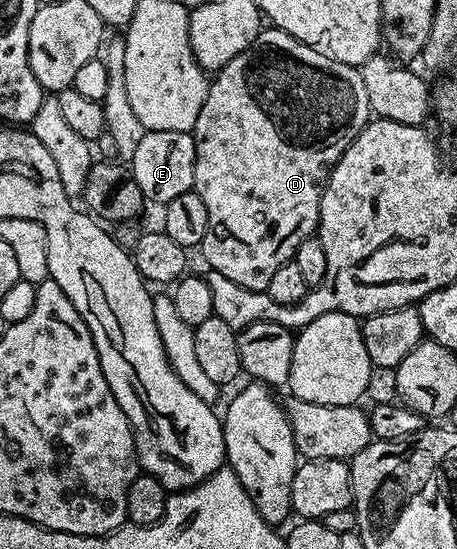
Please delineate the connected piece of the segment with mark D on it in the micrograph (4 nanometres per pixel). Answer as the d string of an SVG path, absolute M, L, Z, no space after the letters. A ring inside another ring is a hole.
M273 26L263 27L254 40L254 45L232 58L228 66L224 66L210 80L208 98L204 98L204 106L200 106L200 118L196 118L196 126L192 133L196 146L196 170L194 171L193 191L200 198L204 198L204 206L208 206L208 234L204 234L200 245L200 253L210 263L213 271L224 274L224 278L232 278L236 286L244 286L253 292L264 292L268 282L280 266L293 261L300 242L304 242L309 236L315 235L319 225L320 202L322 190L330 172L334 169L341 156L352 146L352 142L366 129L370 123L372 113L368 94L364 91L364 78L361 71L355 65L336 62L331 56L320 54L312 46L292 38L292 34L282 32Z

